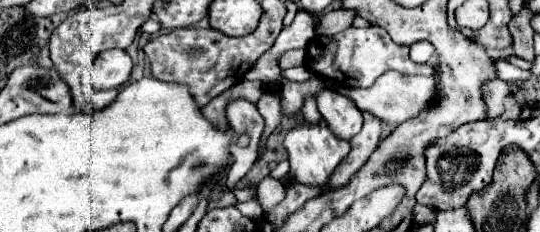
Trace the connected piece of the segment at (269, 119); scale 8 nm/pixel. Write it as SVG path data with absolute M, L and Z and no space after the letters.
M265 91L257 103L257 109L259 113L263 115L265 119L265 131L263 131L263 137L267 137L269 133L275 131L275 127L279 125L281 121L281 103L277 99L277 93L275 91Z

